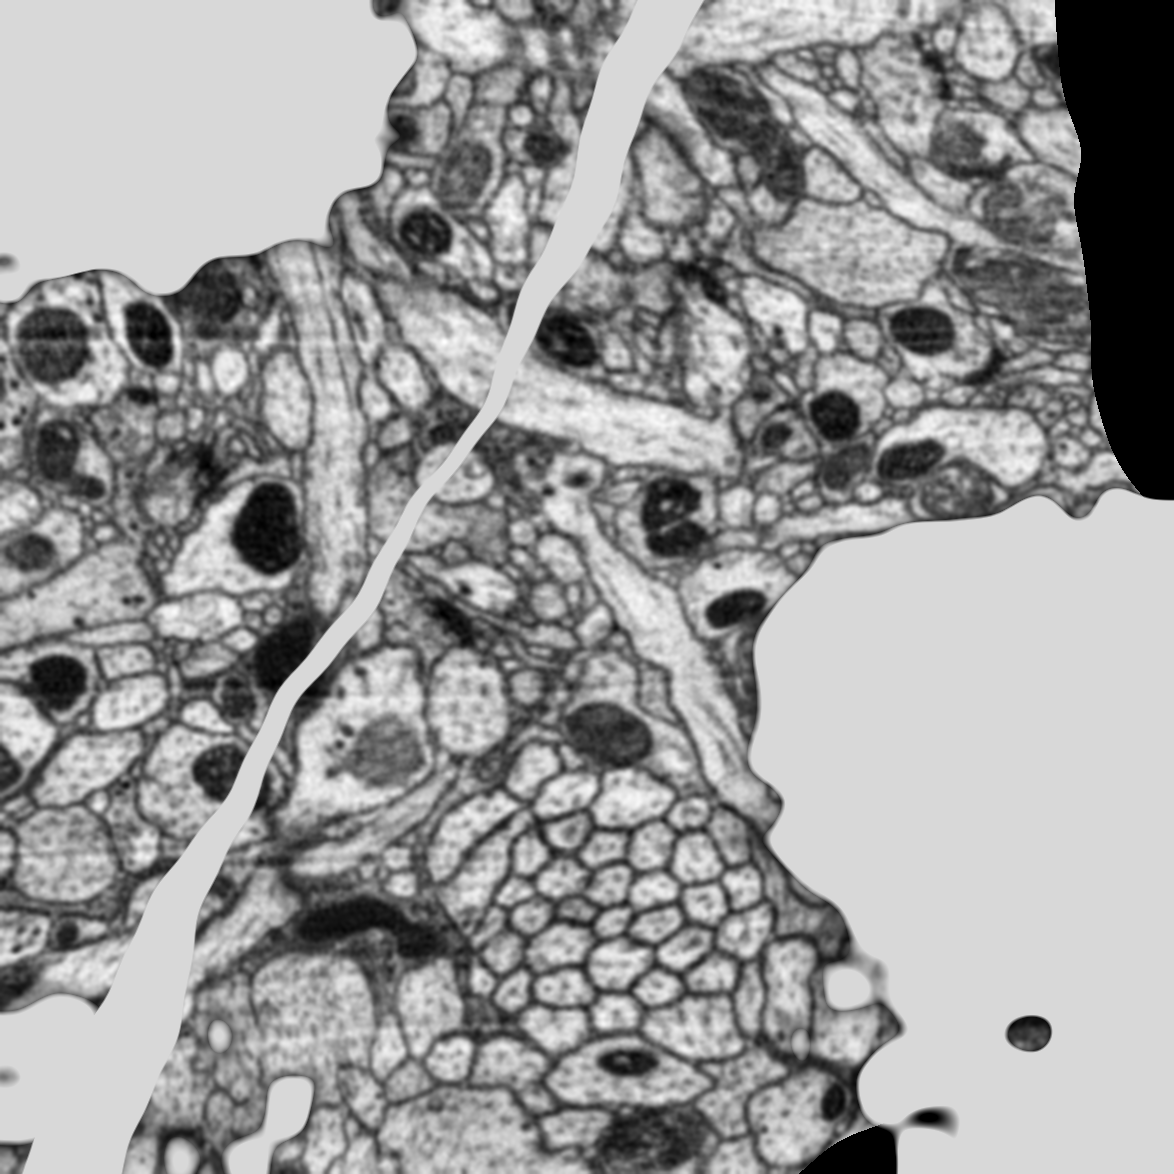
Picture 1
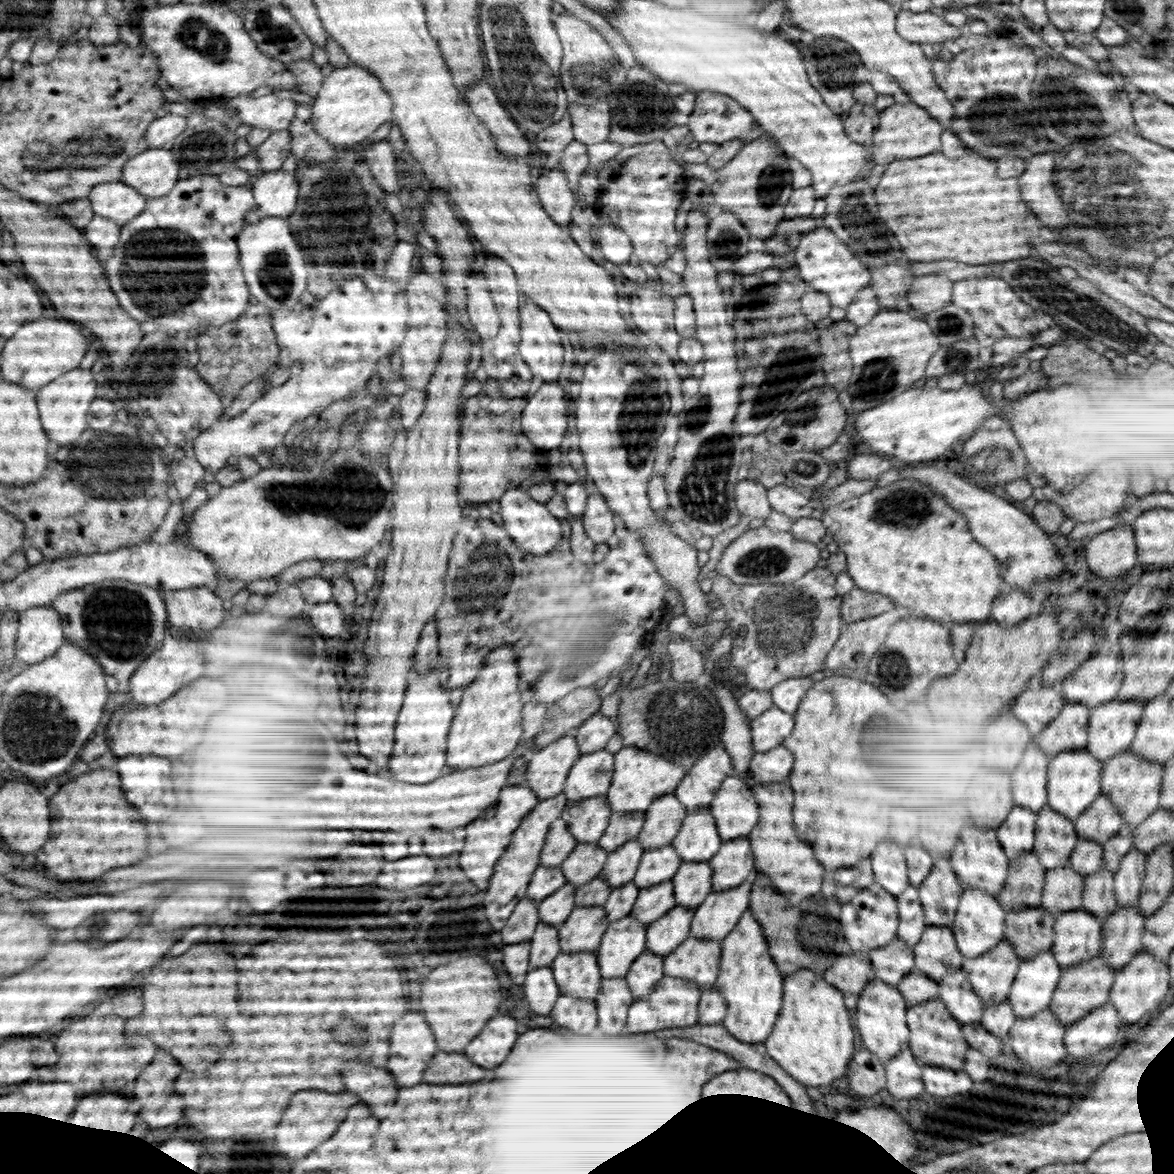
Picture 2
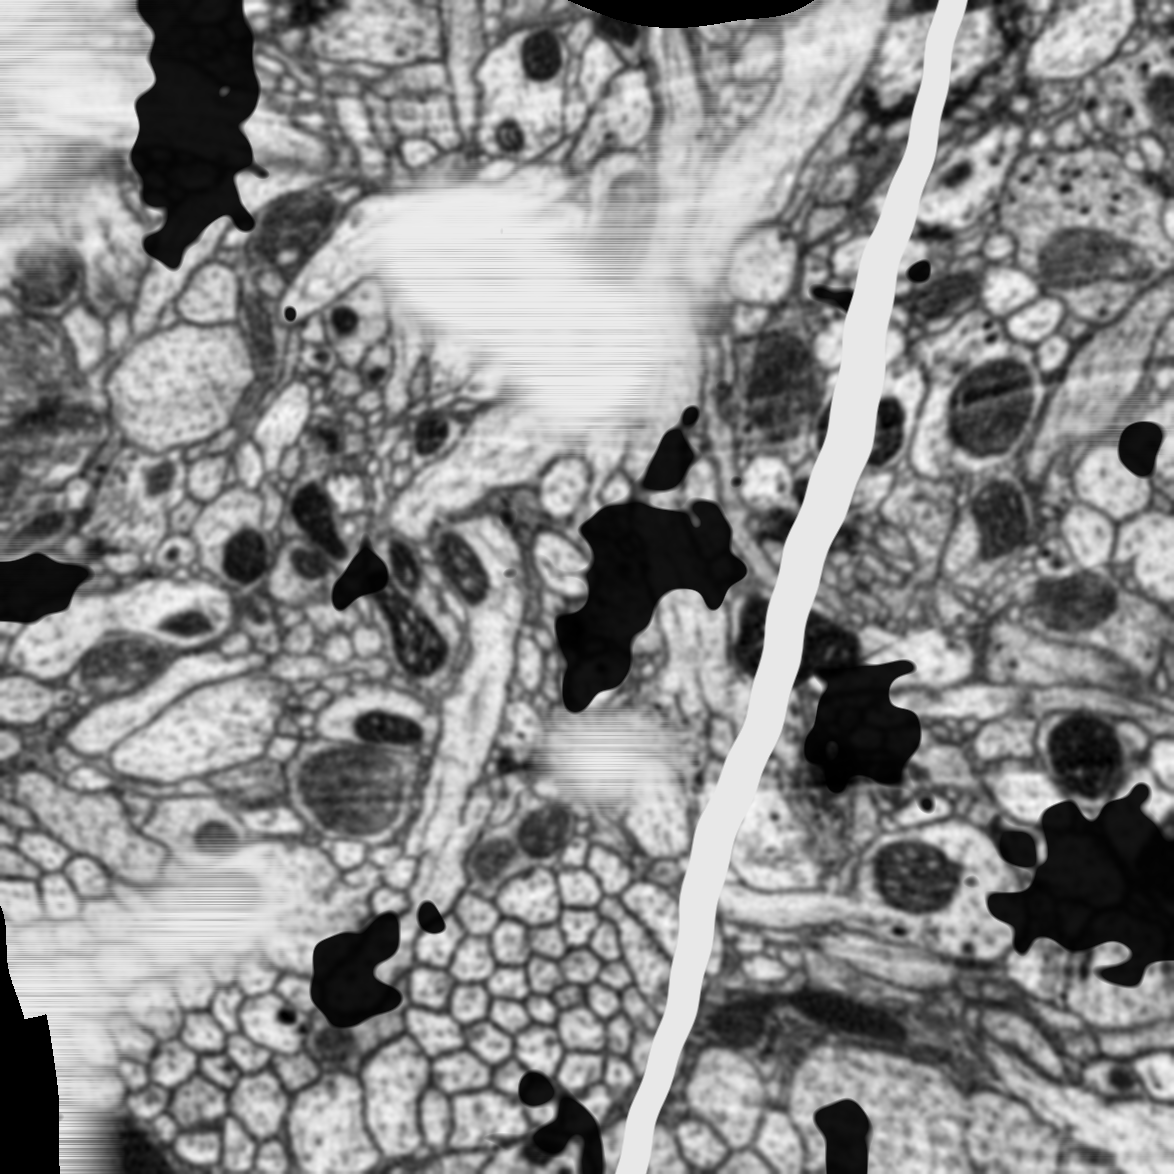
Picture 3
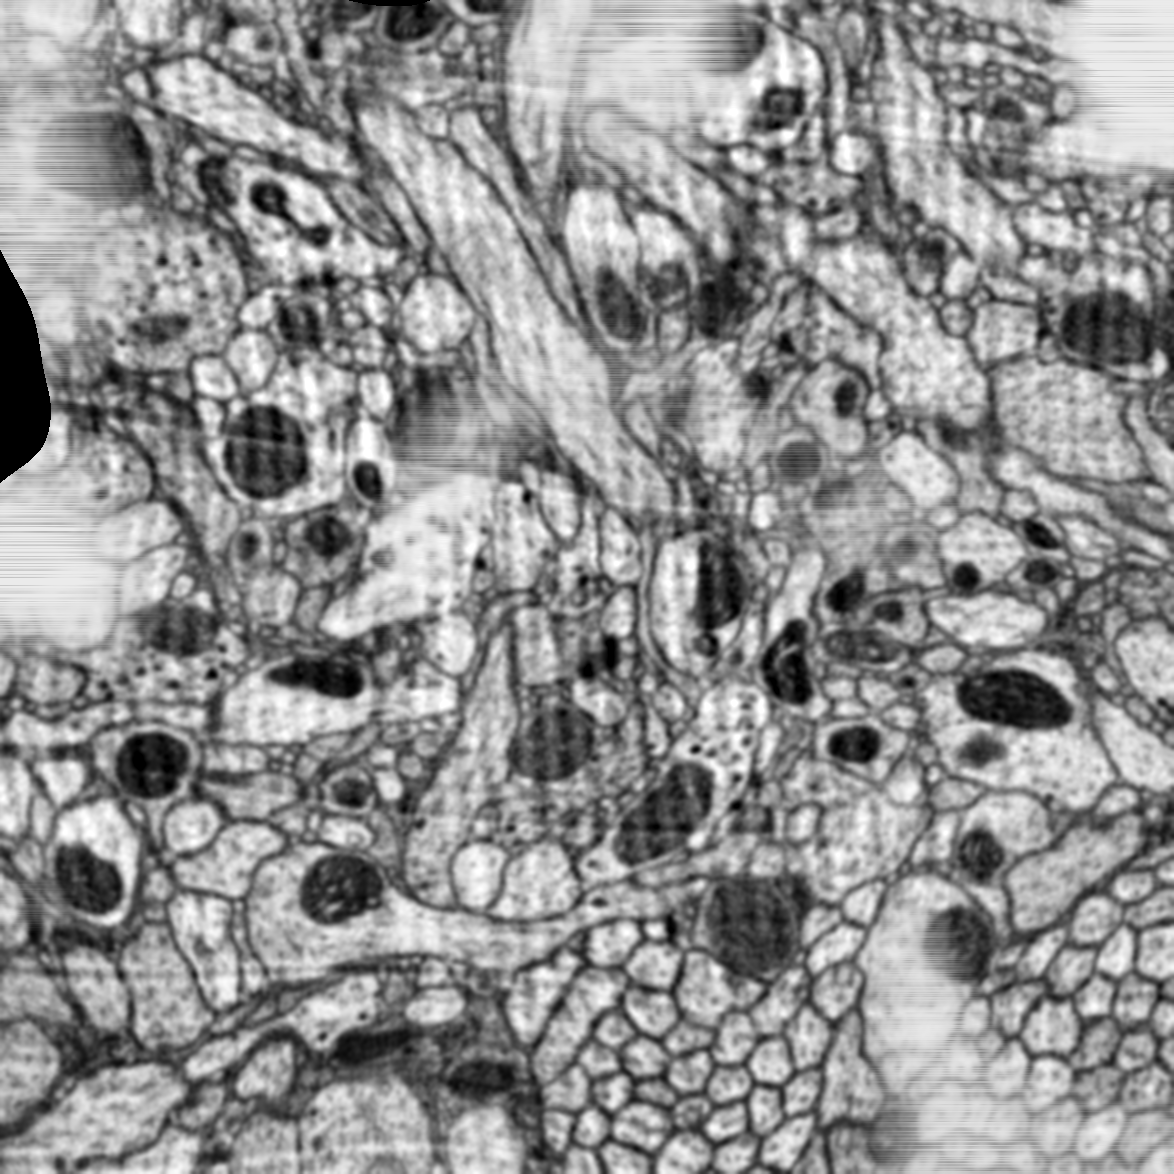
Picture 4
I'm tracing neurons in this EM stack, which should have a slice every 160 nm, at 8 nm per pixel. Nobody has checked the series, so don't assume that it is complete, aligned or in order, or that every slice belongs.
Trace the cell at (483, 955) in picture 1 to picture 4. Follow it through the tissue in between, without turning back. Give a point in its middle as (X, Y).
(593, 1124)

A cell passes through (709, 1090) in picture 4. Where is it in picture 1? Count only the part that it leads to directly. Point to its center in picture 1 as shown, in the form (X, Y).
(653, 889)

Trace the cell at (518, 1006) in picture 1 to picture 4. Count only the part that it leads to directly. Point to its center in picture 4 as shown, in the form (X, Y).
(582, 1172)

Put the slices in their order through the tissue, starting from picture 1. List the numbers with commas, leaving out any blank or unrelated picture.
1, 3, 2, 4

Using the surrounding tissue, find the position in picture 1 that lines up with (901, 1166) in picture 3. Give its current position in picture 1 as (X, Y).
(303, 1065)

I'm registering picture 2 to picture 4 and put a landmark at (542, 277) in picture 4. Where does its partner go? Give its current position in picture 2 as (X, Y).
(459, 72)

